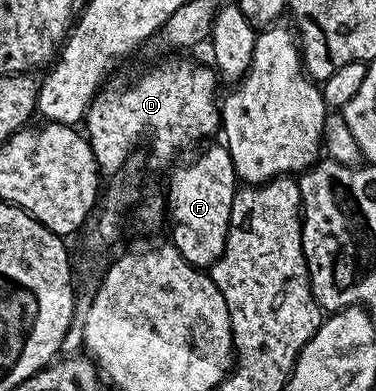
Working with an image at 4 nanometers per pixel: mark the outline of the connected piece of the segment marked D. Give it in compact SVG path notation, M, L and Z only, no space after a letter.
M166 61L144 74L131 89L106 87L94 96L84 118L84 133L103 174L117 174L126 158L137 150L134 148L145 133L150 136L155 159L173 162L181 149L197 146L210 139L205 137L219 132L220 92L214 86L215 70L206 65L197 65L194 61Z

